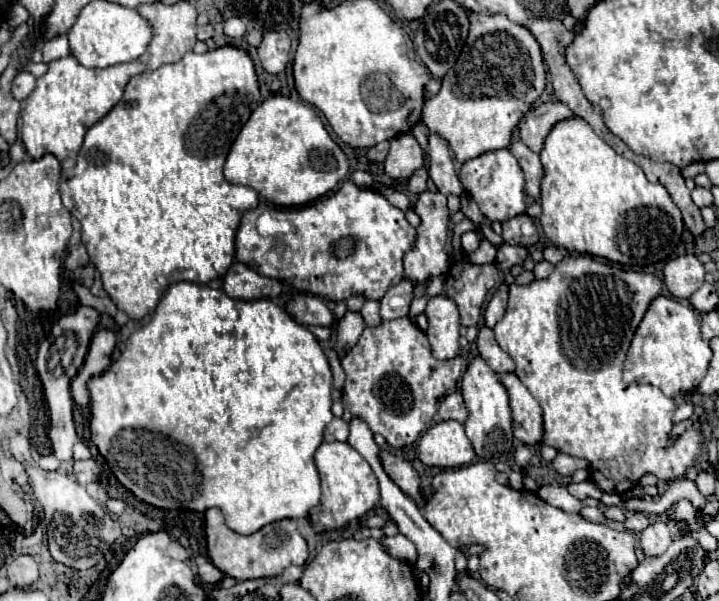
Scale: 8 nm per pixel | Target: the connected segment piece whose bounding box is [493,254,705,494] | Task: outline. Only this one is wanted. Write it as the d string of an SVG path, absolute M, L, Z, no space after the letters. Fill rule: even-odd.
M581 254L581 256L565 256L557 266L555 266L555 272L545 278L545 280L535 280L531 282L529 286L517 286L513 284L509 288L509 304L507 304L507 314L503 316L501 322L497 322L497 326L493 328L495 332L495 340L497 344L513 358L515 362L515 374L519 376L519 380L529 388L529 392L533 394L533 398L539 400L541 404L541 410L543 410L543 438L541 438L541 444L545 446L551 446L559 452L565 452L569 456L575 456L575 458L583 458L583 460L589 460L589 480L601 488L603 492L607 494L625 494L629 492L639 480L643 474L655 474L659 480L665 480L665 482L671 482L671 480L679 480L685 476L685 472L689 468L693 468L697 464L697 458L699 458L699 452L701 452L701 444L703 444L703 428L701 424L695 420L681 436L673 438L671 436L671 430L675 426L673 422L673 414L677 410L677 404L675 404L675 398L671 396L665 396L657 386L629 386L623 382L623 362L625 362L625 354L629 350L629 344L635 336L635 330L647 310L647 306L651 304L653 298L657 298L661 294L661 280L655 276L655 274L647 274L647 272L635 272L635 270L623 270L615 264L609 264L609 262L603 262L595 256L589 256L589 254Z

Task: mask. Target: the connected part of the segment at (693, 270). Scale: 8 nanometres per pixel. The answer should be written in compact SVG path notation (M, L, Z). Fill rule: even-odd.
M693 254L677 256L669 260L663 268L667 290L675 298L689 298L703 284L703 264Z

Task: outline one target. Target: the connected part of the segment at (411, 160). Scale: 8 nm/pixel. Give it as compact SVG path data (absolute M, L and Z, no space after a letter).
M401 134L391 140L385 158L385 174L393 180L409 180L423 166L423 150L411 134Z

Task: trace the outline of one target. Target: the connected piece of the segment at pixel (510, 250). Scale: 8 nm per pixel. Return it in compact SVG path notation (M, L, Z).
M503 244L497 252L497 268L499 270L507 270L513 266L521 266L523 260L529 256L529 250L523 246L511 246L511 244Z

